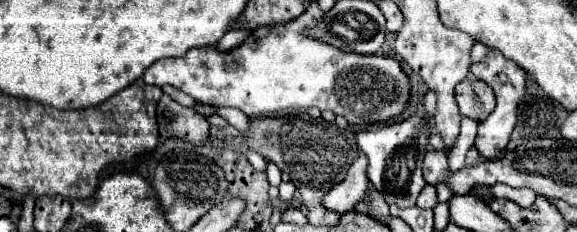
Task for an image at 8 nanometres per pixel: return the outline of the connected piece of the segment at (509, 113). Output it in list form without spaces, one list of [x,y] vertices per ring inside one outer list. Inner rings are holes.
[[[489,50],[489,54],[485,56],[485,60],[481,60],[481,62],[477,62],[477,64],[471,66],[471,74],[477,80],[489,84],[493,88],[493,92],[495,92],[495,98],[497,98],[497,106],[491,112],[491,116],[487,120],[479,122],[479,132],[477,132],[477,138],[475,138],[475,148],[485,158],[497,158],[497,154],[507,146],[509,136],[511,136],[511,132],[515,128],[515,122],[517,122],[517,104],[519,104],[519,100],[525,94],[525,76],[527,76],[527,72],[523,72],[523,68],[519,68],[517,64],[513,64],[513,60],[507,60],[501,52]]]

